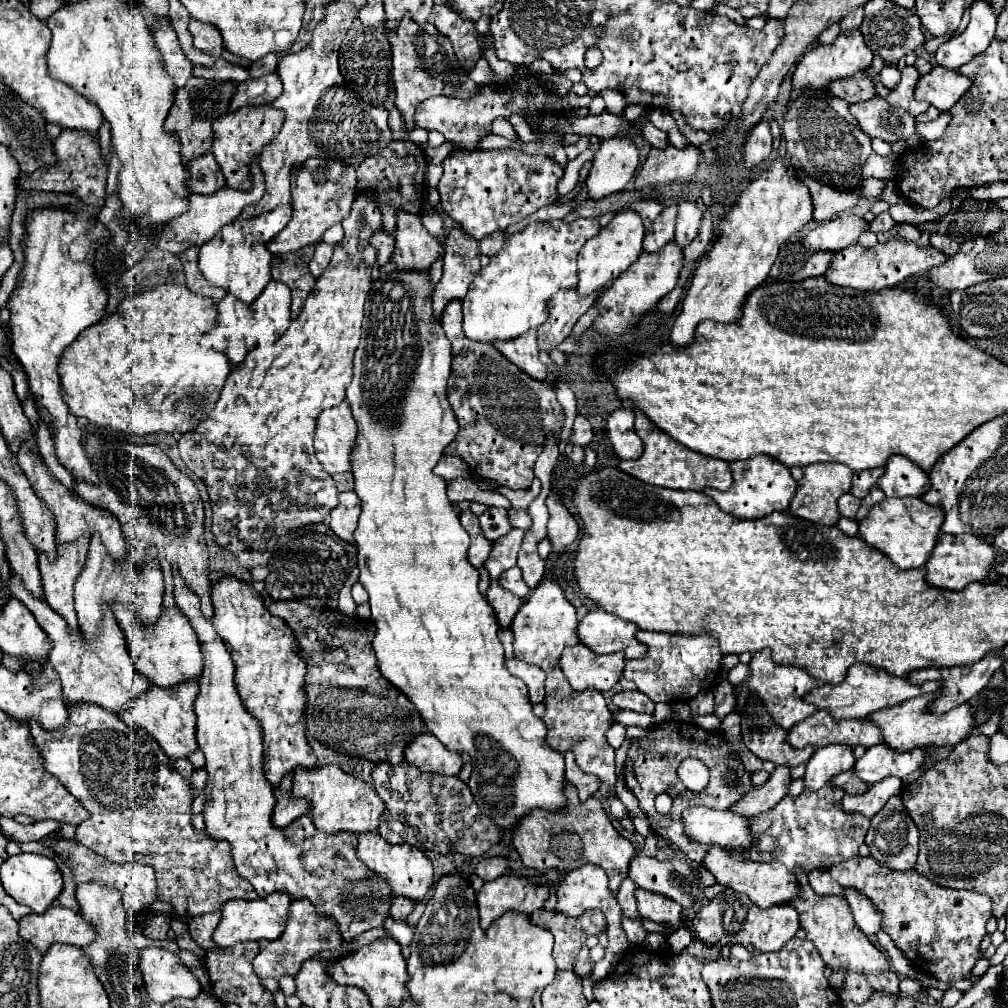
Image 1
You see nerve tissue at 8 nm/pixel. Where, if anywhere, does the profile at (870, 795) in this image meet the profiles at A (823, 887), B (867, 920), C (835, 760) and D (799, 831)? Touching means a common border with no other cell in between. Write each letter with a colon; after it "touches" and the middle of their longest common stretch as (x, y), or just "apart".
A: apart
B: apart
C: apart
D: touches (850, 811)

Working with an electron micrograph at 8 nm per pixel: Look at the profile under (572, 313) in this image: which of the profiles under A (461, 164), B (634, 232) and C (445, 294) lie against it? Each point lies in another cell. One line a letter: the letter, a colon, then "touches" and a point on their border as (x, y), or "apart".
A: apart
B: touches (585, 295)
C: apart

